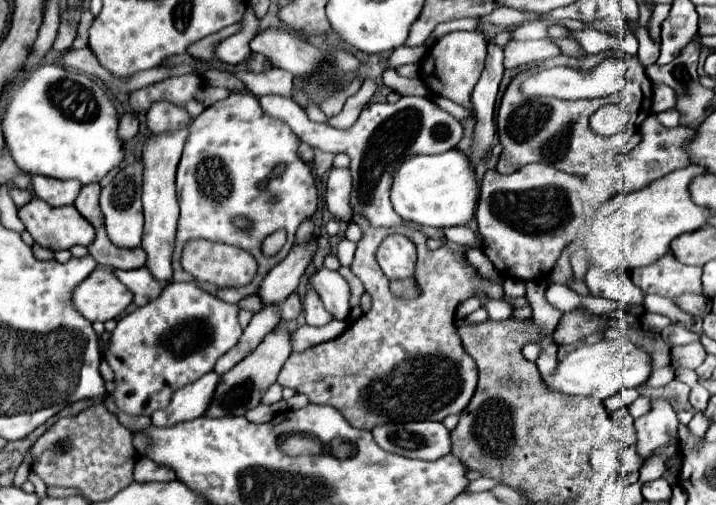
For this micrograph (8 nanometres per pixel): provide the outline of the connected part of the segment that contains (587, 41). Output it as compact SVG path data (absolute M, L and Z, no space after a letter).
M584 28L584 30L572 30L568 32L568 38L576 40L584 52L590 54L598 54L598 52L606 52L606 50L616 50L618 48L618 40L606 32L594 30L594 28Z

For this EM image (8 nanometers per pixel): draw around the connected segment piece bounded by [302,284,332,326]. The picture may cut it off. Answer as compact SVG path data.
M308 284L306 286L306 296L304 296L304 316L306 316L306 324L310 326L324 326L326 322L332 320L332 316L326 312L320 296L316 296L314 288Z

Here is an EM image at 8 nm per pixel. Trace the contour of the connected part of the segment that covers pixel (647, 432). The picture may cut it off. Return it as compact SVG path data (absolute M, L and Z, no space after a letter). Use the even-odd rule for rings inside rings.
M660 396L660 398L650 400L648 414L634 420L634 426L638 434L636 452L640 454L642 460L646 460L652 454L652 450L670 444L678 428L678 420L676 420L676 412L670 400Z

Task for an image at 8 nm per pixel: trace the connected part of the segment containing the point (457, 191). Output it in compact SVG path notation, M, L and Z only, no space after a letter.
M458 150L430 156L412 156L412 160L406 160L396 170L390 200L394 210L404 220L412 220L416 224L426 224L434 228L468 224L478 200L476 174L468 164L466 154Z

